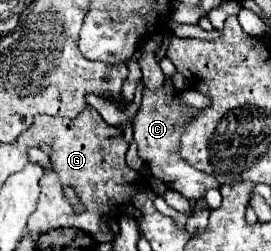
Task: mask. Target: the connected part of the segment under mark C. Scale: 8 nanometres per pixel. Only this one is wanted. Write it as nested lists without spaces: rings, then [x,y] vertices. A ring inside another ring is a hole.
[[[143,89],[143,101],[141,107],[133,119],[133,131],[135,131],[135,143],[139,147],[139,157],[149,165],[153,176],[161,179],[169,189],[181,193],[187,199],[201,199],[205,197],[205,191],[211,187],[219,187],[219,181],[213,175],[201,173],[193,169],[187,161],[181,159],[177,145],[181,137],[181,129],[189,117],[193,117],[197,109],[191,109],[189,113],[181,111],[181,105],[177,97],[173,97],[171,103],[165,101],[165,89],[149,91]]]

